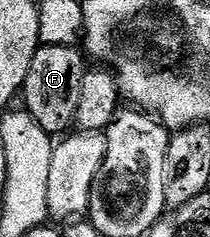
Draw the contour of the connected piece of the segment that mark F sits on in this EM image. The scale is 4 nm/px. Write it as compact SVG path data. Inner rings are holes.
M42 44L37 49L35 58L31 58L31 70L27 70L23 89L24 111L29 112L31 118L35 118L35 122L39 122L43 131L54 138L68 133L74 127L77 119L79 90L87 71L86 57L77 51L76 47Z

